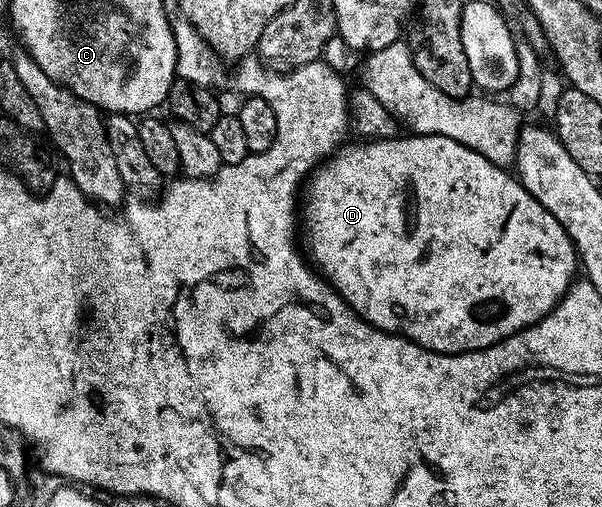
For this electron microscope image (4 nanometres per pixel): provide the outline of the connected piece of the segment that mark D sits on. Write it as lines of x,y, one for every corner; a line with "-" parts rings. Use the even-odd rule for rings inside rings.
408,132
405,135
405,138
397,136
356,140
353,146
341,145
335,154
325,158
312,171
302,190
302,246
307,257
314,263
315,269
343,298
344,303
372,326
377,326
388,334
409,338
422,348
445,356
465,354
471,350
493,346
494,343
509,338
511,334
542,321
567,294
569,286
578,274
576,246
562,228
562,224
558,224
558,220
554,220
554,216
550,216
550,212
546,212
546,208
542,208
542,204
538,204
538,200
534,200
534,196
526,192
519,177
513,176
505,167
496,166
486,160
486,156
466,148
466,144
458,144
457,140
440,134
422,135
-
408,190
412,193
412,223
408,223

